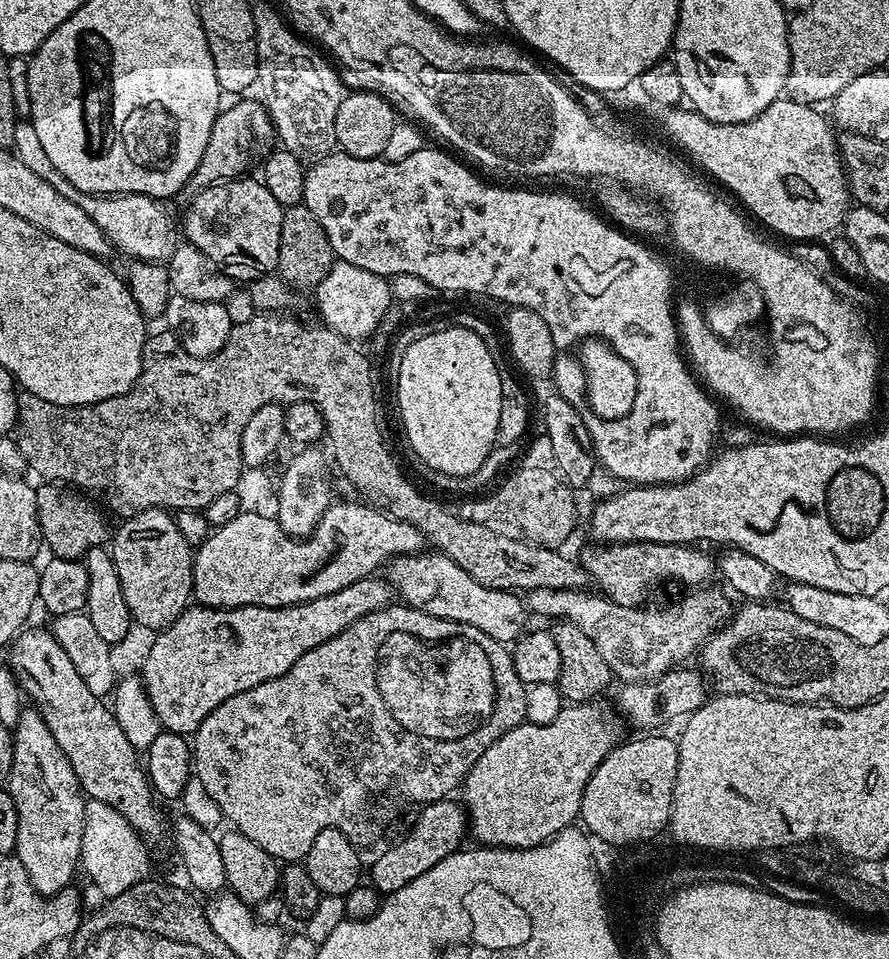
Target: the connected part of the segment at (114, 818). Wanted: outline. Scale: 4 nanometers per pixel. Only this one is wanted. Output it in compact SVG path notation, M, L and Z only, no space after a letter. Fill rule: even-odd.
M88 800L84 806L84 829L82 830L82 850L80 851L80 864L82 872L92 879L92 884L101 892L101 897L111 898L122 894L122 890L130 890L130 886L134 886L138 882L149 879L152 868L152 860L148 857L148 848L145 837L134 830L134 826L130 826L130 822L126 822L126 818L122 818L122 814L118 814L118 810L114 810L114 806L106 806L106 802L98 802L97 800Z

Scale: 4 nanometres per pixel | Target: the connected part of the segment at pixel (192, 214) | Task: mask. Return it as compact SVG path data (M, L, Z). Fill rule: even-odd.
M237 178L203 188L191 197L184 212L182 232L187 243L212 260L237 260L268 274L278 262L278 242L282 238L284 205L266 190L259 179Z

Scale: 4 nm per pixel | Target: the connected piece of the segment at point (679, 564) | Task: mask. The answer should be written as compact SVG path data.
M609 544L592 546L582 557L585 572L600 586L599 591L609 600L626 606L638 608L645 603L644 595L651 588L673 580L676 584L704 586L714 576L714 560L703 552L703 547L691 544Z

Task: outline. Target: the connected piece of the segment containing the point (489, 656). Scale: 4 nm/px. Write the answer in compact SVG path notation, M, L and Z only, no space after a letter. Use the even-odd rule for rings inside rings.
M388 630L384 638L372 646L374 648L374 674L378 678L378 691L382 700L390 706L390 718L406 730L414 734L418 740L432 740L432 742L450 742L450 738L458 738L464 734L472 724L480 722L486 712L498 708L500 704L500 688L494 680L496 664L494 664L494 642L484 644L460 630L454 630L446 636L436 636L430 640L428 636L412 638L412 630Z

